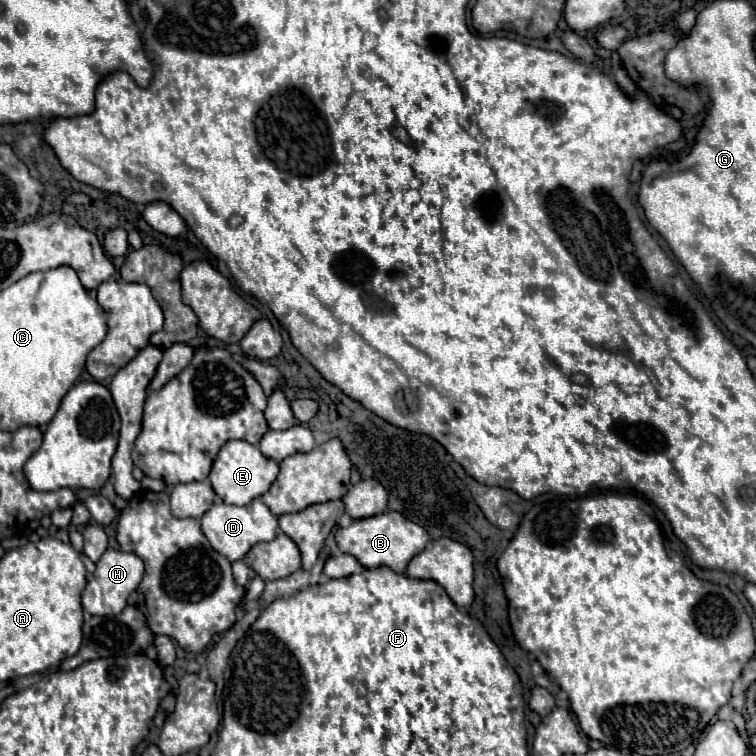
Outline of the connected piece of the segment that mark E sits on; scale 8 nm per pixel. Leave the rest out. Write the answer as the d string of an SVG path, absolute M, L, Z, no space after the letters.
M226 441L220 449L218 457L212 463L210 471L210 483L216 495L230 505L248 505L252 499L264 495L272 481L278 475L278 463L264 457L258 447L250 445L248 441Z

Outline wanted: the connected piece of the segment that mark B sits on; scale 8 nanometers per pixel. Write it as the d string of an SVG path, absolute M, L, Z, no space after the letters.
M384 511L376 517L366 517L366 519L360 519L360 521L352 521L350 527L338 529L336 531L336 543L344 553L356 557L362 567L372 569L372 567L386 565L386 567L394 569L396 573L404 573L410 559L414 555L418 555L420 551L424 551L424 547L428 543L428 533L424 531L424 527L408 521L400 513Z

